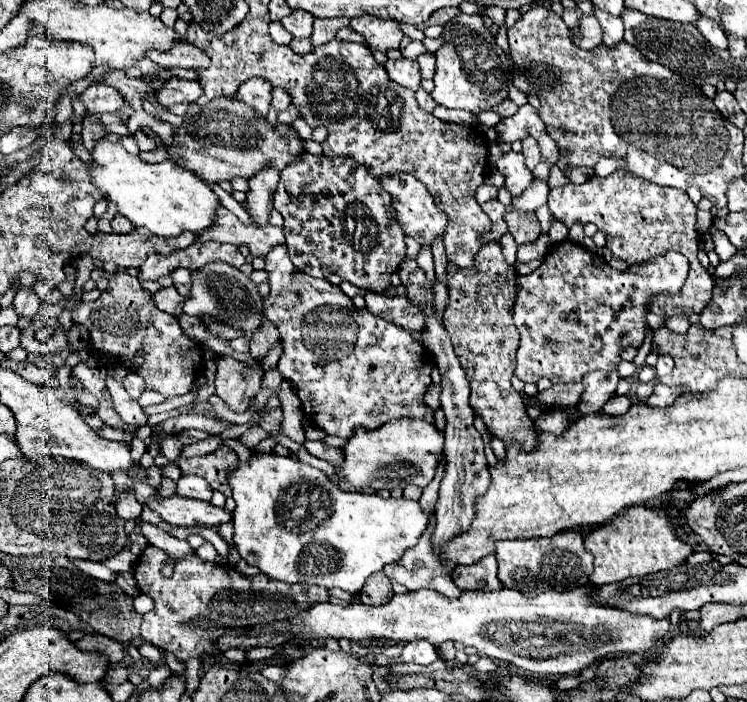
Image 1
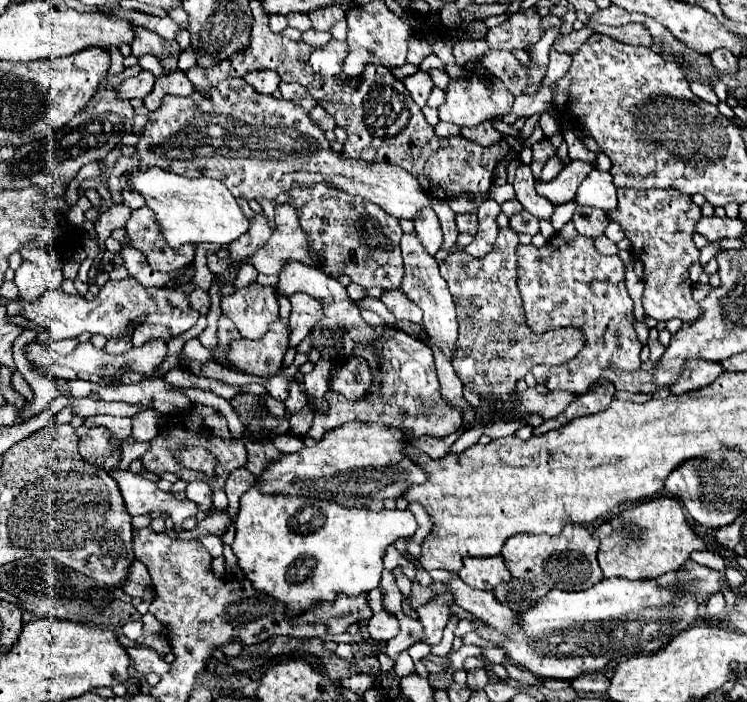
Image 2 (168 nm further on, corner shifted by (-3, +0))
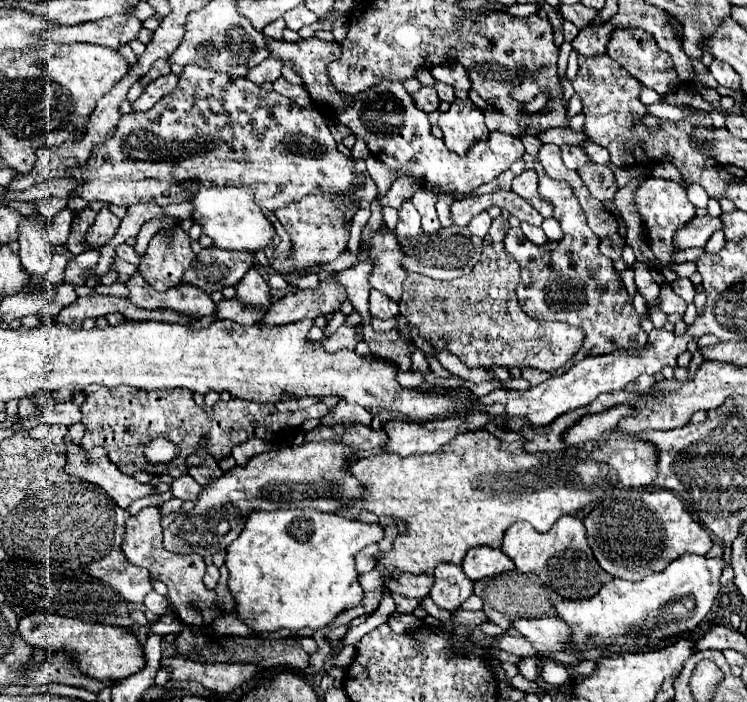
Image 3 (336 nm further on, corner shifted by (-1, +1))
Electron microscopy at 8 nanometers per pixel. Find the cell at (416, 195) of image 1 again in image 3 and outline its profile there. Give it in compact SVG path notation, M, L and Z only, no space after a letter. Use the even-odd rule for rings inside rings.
M184 66L184 74L180 76L178 88L174 92L170 92L168 96L164 96L162 100L158 100L150 110L124 114L118 122L116 132L108 140L104 140L102 144L96 144L92 148L92 154L90 154L88 162L84 166L68 170L66 178L72 178L72 180L78 182L78 186L70 192L70 196L80 196L86 202L98 200L98 202L110 202L110 204L118 204L118 206L132 206L136 202L152 202L152 204L158 204L158 206L168 206L168 204L174 204L174 202L184 202L188 200L191 194L196 193L199 182L200 184L216 184L216 186L248 186L248 188L254 190L256 204L260 204L260 208L264 208L264 210L278 210L278 208L288 206L290 202L296 202L296 200L300 200L308 194L314 194L314 192L354 190L354 188L364 184L362 174L358 174L358 178L356 178L354 160L346 158L336 148L336 142L334 142L334 138L328 130L328 120L318 108L302 108L296 102L288 100L286 96L282 96L274 90L266 90L266 88L260 88L260 86L252 84L248 78L224 76L220 72L212 72L212 70L206 70L206 68L200 68L200 66ZM186 182L194 182L194 188L193 186L184 188Z

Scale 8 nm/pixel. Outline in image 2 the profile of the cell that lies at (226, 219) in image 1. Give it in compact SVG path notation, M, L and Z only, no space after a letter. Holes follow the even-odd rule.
M288 205L278 207L274 221L276 229L268 239L268 243L250 255L254 267L266 275L278 275L282 261L286 259L314 265L316 257L308 251L306 233L302 233L294 209L290 209Z

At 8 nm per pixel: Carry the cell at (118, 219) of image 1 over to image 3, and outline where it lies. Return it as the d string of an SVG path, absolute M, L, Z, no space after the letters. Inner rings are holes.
M104 206L104 208L98 212L96 222L92 224L92 228L90 228L88 234L86 234L86 242L88 242L88 246L92 246L92 248L100 248L100 246L108 244L108 242L114 238L118 226L120 226L120 220L118 220L118 218Z

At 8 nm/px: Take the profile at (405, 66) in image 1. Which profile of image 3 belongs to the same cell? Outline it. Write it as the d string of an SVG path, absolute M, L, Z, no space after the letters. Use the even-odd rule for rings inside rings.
M422 86L418 92L412 94L412 98L416 100L416 106L422 110L422 112L434 112L438 110L440 106L440 100L438 100L438 94L432 86Z

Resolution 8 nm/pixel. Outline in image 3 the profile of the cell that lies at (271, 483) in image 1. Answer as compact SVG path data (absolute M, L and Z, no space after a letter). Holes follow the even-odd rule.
M276 510L250 512L240 536L226 548L226 568L230 572L228 592L234 598L238 618L254 632L276 632L280 628L322 630L334 622L344 610L360 604L362 588L354 568L354 556L368 544L380 542L384 530L380 524L348 520L318 510Z

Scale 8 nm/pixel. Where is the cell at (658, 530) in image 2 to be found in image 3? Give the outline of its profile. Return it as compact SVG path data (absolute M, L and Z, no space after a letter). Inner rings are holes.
M614 490L584 518L588 544L598 564L628 582L640 582L650 574L662 572L672 560L684 554L706 554L712 548L710 532L692 518L682 500L672 492Z

